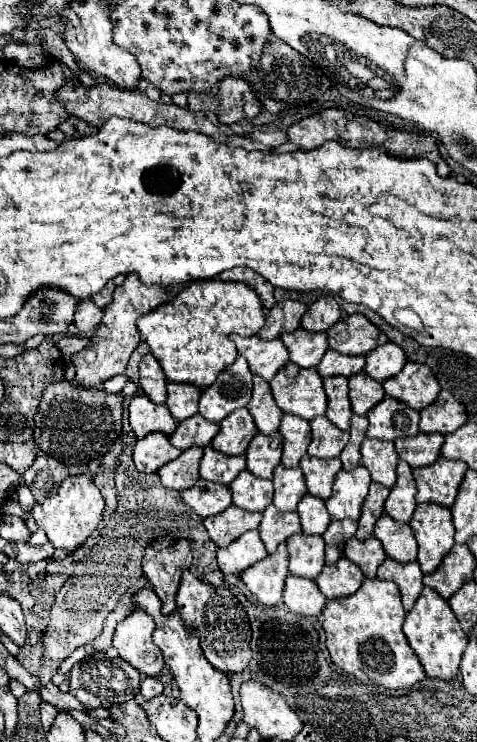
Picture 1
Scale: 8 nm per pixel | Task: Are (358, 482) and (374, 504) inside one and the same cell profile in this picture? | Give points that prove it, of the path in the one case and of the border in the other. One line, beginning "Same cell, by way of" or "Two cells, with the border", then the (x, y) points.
Two cells, with the border (357, 521), (360, 519), (364, 500), (368, 495), (370, 484), (373, 481)

